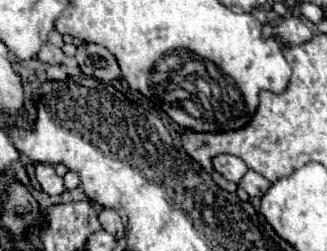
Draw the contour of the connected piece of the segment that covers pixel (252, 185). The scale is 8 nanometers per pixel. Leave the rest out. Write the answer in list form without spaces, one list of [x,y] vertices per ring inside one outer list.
[[[249,169],[245,173],[245,177],[239,181],[239,187],[245,189],[249,193],[249,197],[261,197],[271,187],[271,183],[263,175],[259,175],[259,173]]]

